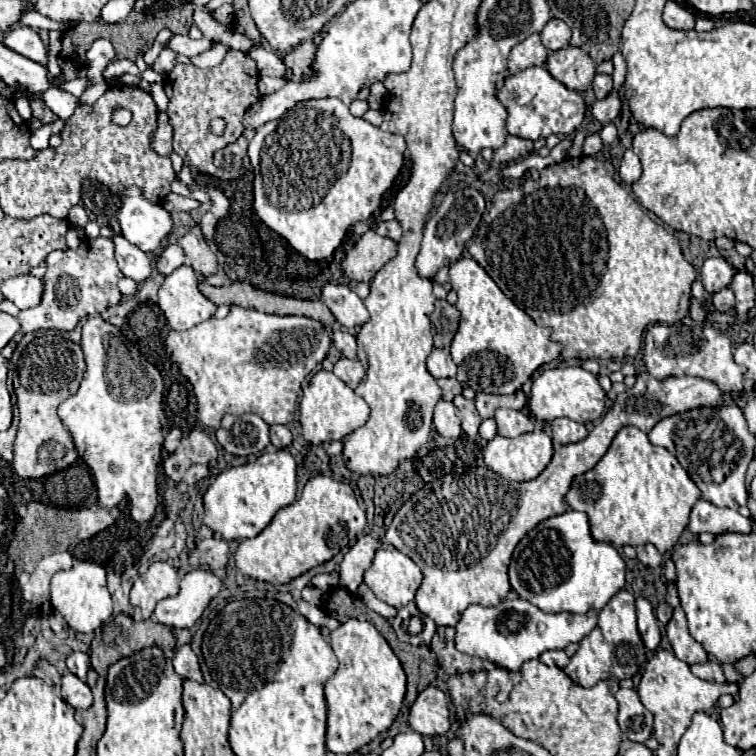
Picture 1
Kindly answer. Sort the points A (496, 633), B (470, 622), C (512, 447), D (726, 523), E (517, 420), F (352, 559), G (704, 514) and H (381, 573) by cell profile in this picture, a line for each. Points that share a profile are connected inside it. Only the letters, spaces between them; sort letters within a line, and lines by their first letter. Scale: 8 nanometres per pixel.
A B
C
D G
E
F
H

